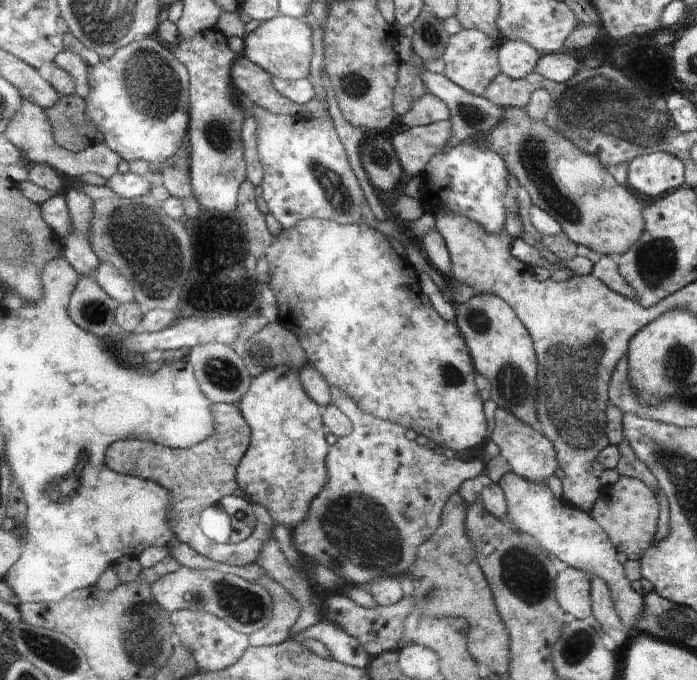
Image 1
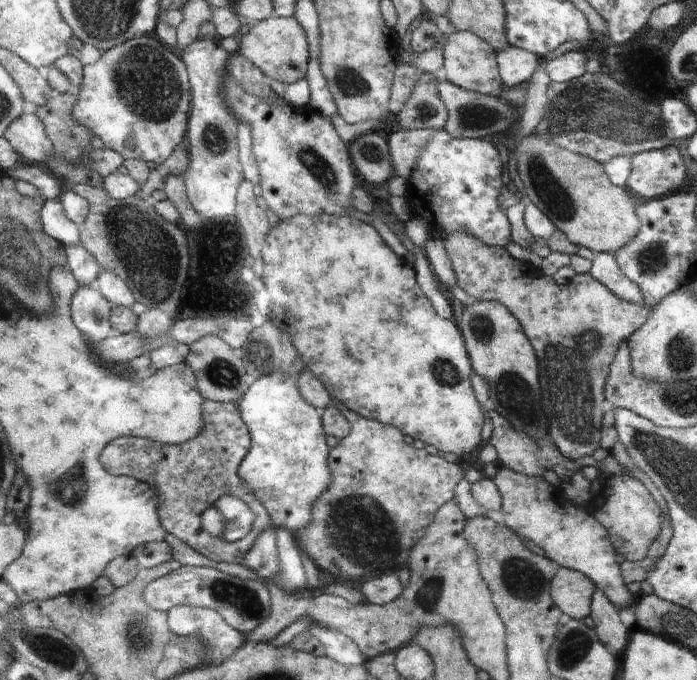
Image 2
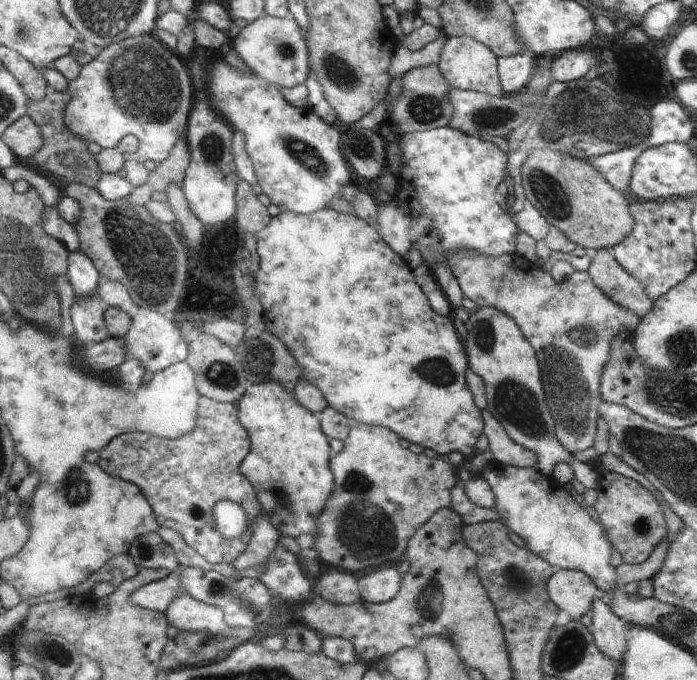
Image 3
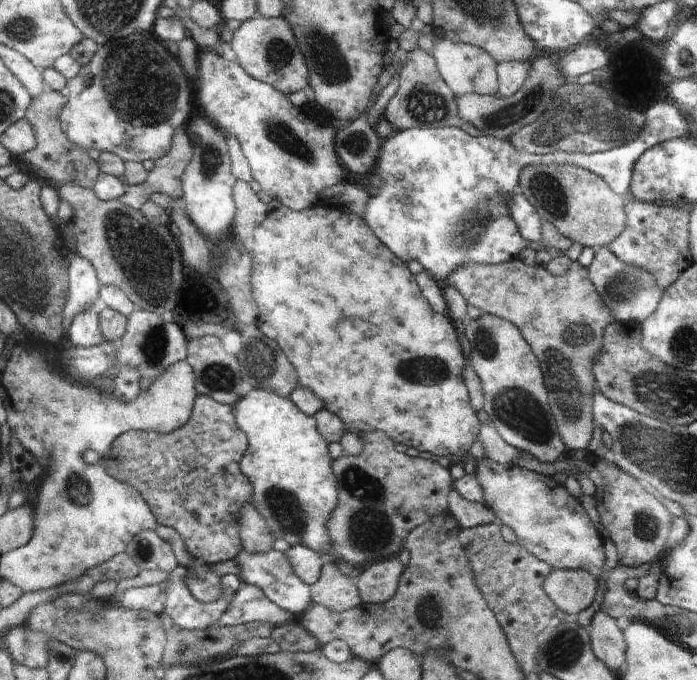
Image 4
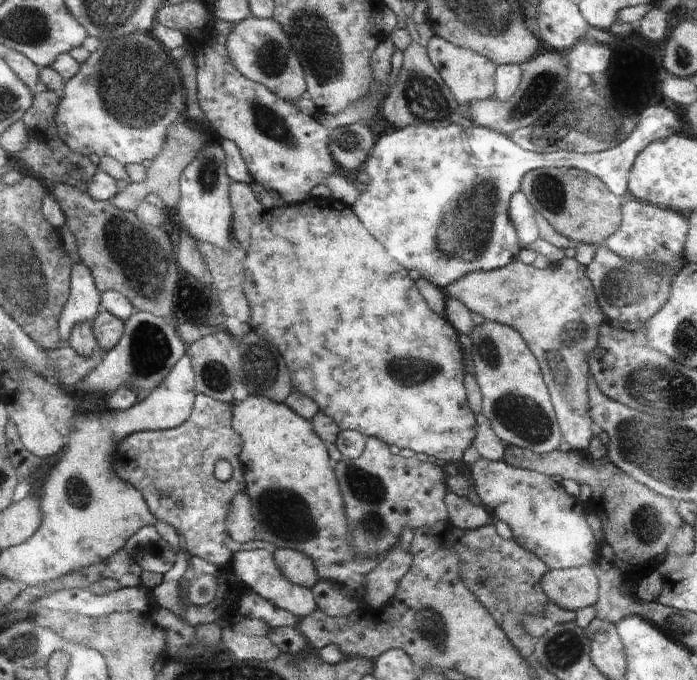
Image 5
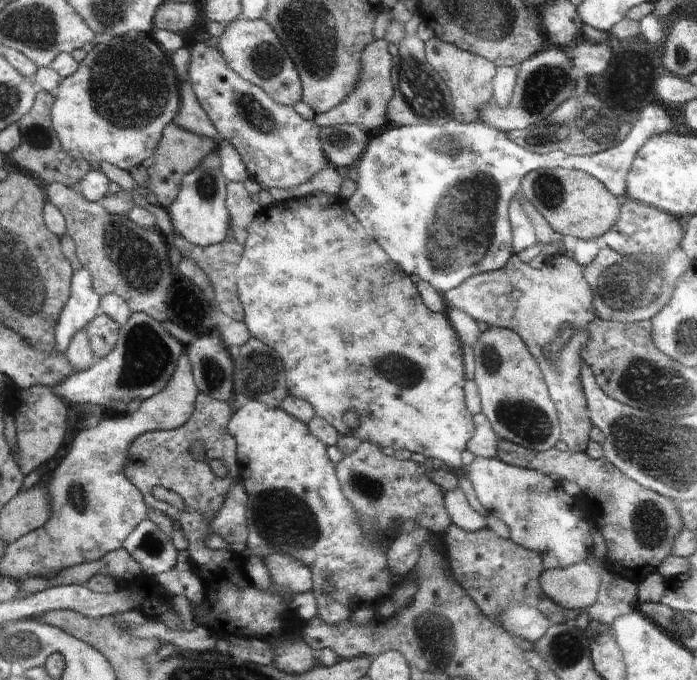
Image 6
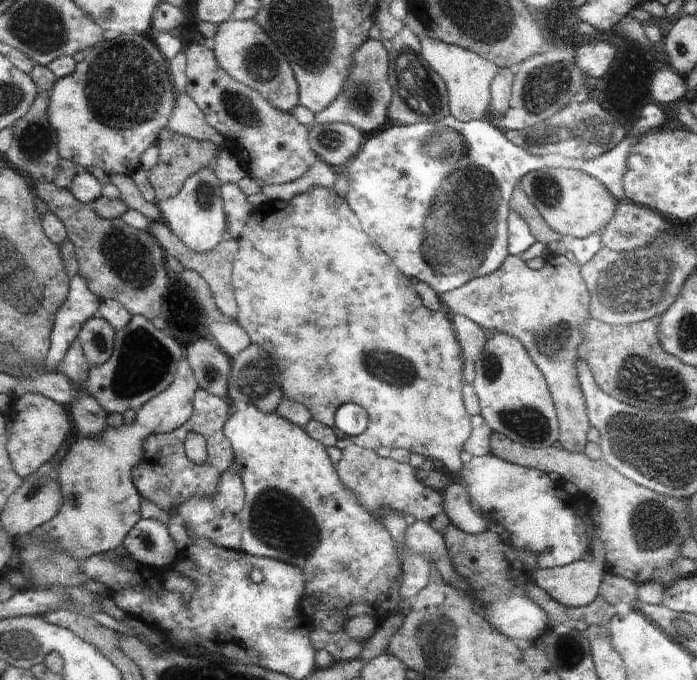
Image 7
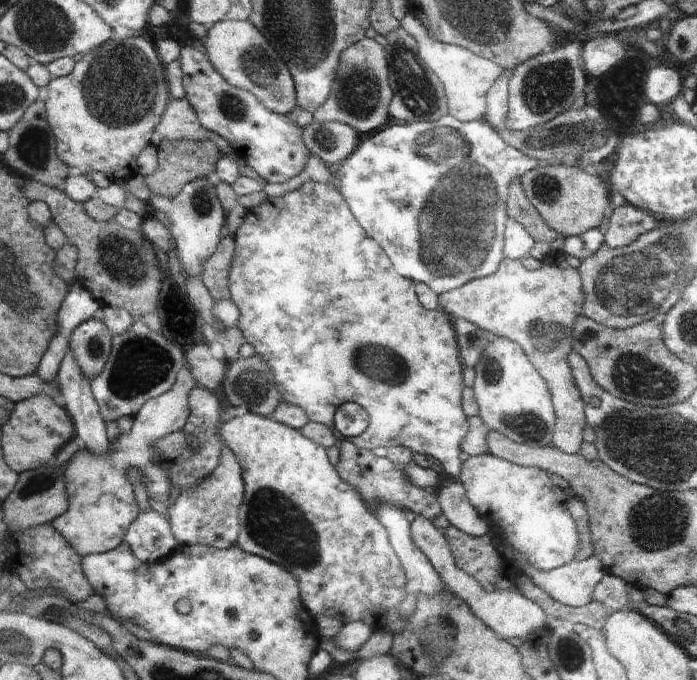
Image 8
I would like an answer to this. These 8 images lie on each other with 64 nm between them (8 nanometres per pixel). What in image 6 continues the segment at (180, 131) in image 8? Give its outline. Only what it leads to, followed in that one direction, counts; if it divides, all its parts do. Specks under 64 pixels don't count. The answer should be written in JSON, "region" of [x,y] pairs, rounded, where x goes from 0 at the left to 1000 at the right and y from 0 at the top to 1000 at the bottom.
{"region":[[[270,110],[261,119],[261,156],[258,156],[258,165],[255,165],[255,174],[253,174],[250,182],[275,194],[275,197],[296,200],[296,203],[308,206],[311,210],[319,206],[316,194],[304,184],[296,165],[284,153],[284,147],[281,147],[275,129],[273,129]]]}

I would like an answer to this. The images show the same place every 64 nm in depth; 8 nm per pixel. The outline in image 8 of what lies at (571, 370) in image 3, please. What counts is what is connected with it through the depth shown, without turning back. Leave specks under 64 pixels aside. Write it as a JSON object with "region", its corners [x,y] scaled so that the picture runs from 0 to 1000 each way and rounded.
{"region":[[[792,379],[778,384],[772,397],[755,397],[746,382],[727,381],[712,403],[681,409],[659,425],[648,425],[646,432],[634,432],[631,450],[648,465],[666,468],[712,494],[735,497],[737,503],[746,503],[750,515],[758,515],[756,525],[775,538],[773,549],[783,557],[795,587],[799,624],[792,651],[811,666],[826,668],[834,662],[835,635],[844,621],[835,576],[825,562],[815,526],[824,515],[822,481],[839,449],[836,410],[831,396],[821,390],[801,391]]]}

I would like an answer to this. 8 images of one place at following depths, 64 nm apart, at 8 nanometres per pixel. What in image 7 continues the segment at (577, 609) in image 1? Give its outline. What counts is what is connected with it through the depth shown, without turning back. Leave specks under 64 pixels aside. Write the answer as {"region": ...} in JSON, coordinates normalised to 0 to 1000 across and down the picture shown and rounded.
{"region":[[[849,819],[792,837],[766,841],[766,856],[798,885],[812,893],[835,893],[855,884],[858,862],[869,849],[869,834]]]}

